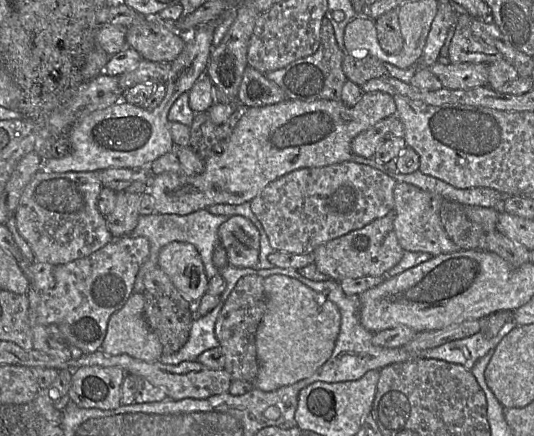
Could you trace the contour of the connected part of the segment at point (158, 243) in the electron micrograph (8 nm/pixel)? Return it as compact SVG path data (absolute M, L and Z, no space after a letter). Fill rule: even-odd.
M201 209L195 212L192 212L187 215L176 215L176 214L160 214L157 212L154 212L150 215L140 215L138 223L134 230L129 234L129 236L132 237L144 237L149 241L150 244L150 252L147 260L143 263L143 265L140 267L138 273L136 276L143 276L143 283L144 283L144 277L145 275L156 268L158 266L158 257L161 249L166 246L169 243L172 242L185 242L192 244L198 253L200 254L200 257L202 259L202 262L205 267L205 273L207 275L208 281L217 275L219 273L219 270L215 267L213 264L213 252L215 248L220 245L220 238L218 234L219 227L222 223L224 223L229 216L218 216L218 215L212 215L207 209Z

